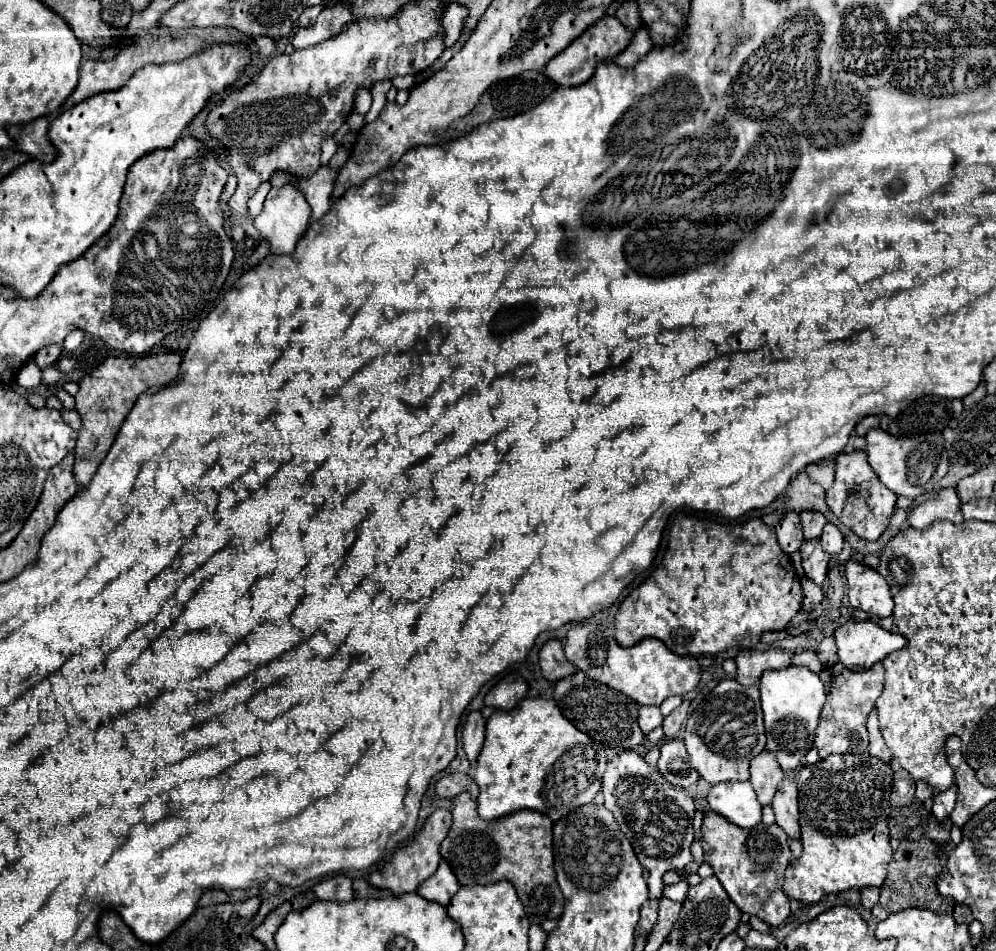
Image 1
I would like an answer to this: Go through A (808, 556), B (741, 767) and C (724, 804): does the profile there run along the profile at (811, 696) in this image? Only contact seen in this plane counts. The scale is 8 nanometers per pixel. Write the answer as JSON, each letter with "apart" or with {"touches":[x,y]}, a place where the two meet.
{"A":"apart","B":{"touches":[762,716]},"C":"apart"}

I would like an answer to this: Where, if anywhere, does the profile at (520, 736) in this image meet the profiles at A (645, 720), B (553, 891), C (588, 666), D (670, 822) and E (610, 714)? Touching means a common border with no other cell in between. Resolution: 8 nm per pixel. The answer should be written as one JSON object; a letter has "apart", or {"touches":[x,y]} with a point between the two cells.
{"A":"apart","B":{"touches":[512,813]},"C":"apart","D":{"touches":[603,775]},"E":{"touches":[574,725]}}

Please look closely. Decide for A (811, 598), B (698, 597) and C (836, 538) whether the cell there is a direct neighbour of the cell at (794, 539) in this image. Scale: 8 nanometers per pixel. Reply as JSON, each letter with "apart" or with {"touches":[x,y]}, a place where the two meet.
{"A":"apart","B":{"touches":[778,543]},"C":"apart"}

